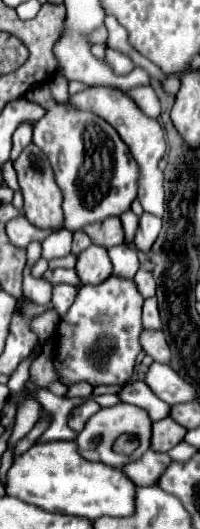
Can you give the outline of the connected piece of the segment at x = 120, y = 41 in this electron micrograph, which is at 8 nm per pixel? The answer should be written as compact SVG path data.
M106 16L106 28L108 28L108 46L110 46L110 48L116 48L118 52L128 54L128 56L134 60L134 64L146 68L148 74L152 74L152 76L162 76L160 70L158 70L154 64L146 62L144 56L140 56L140 54L126 42L126 40L128 40L128 32L118 24L118 20L116 20L114 16Z

